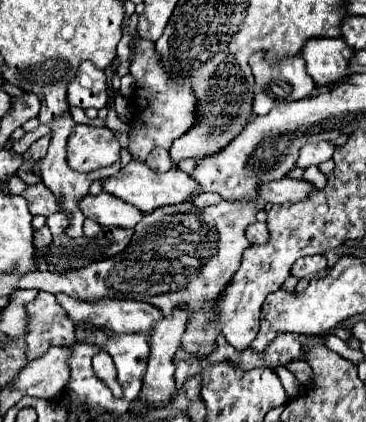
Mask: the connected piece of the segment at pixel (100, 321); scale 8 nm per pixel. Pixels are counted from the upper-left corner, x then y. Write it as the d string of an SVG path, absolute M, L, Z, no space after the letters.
M59 293L57 303L65 309L71 321L75 323L89 323L99 329L109 329L113 333L145 333L151 335L151 323L161 319L161 313L147 303L127 301L127 299L103 299L103 301L79 301L69 295Z

